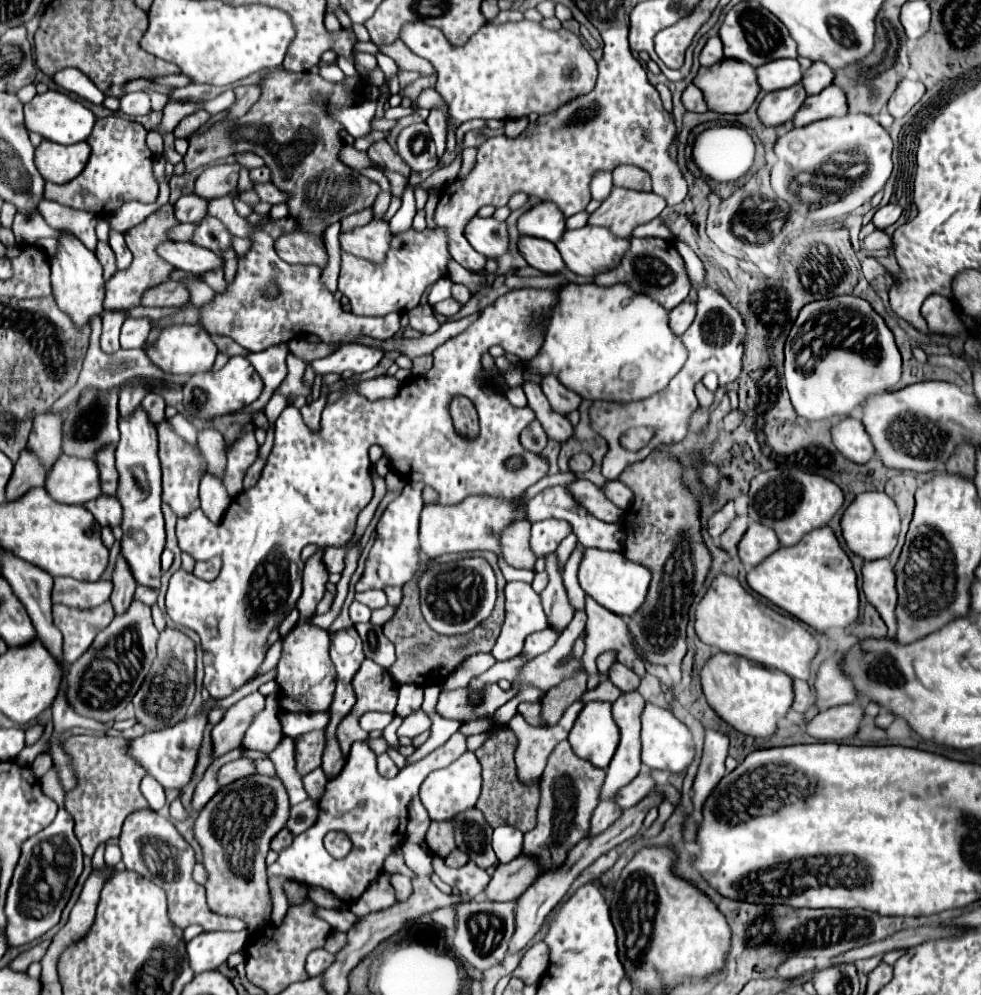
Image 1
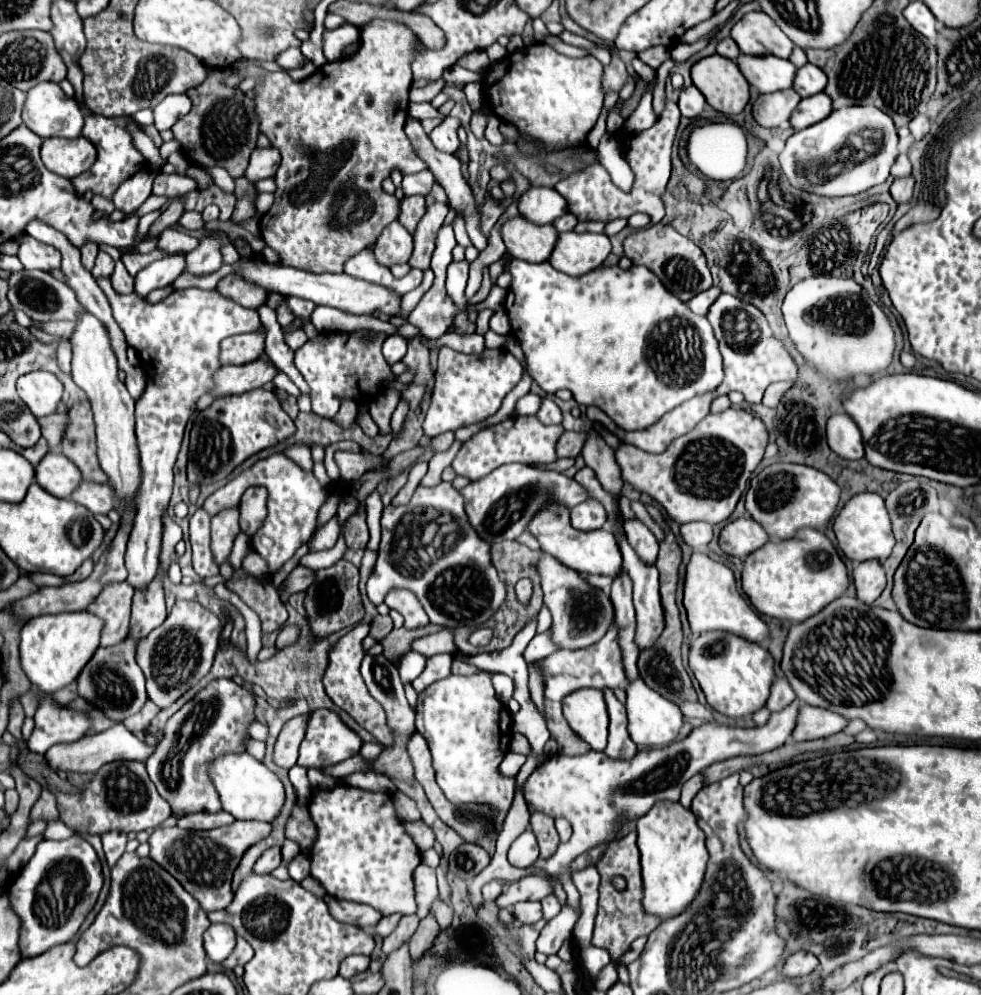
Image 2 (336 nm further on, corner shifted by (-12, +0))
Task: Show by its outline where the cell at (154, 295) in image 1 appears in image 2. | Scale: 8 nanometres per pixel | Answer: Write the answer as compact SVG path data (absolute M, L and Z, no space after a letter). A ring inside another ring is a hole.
M226 275L218 281L216 285L216 291L222 295L222 297L228 297L232 301L236 301L238 305L242 307L260 307L266 303L266 297L268 297L268 291L258 287L258 285L250 285L246 281L242 281L242 277L238 275Z

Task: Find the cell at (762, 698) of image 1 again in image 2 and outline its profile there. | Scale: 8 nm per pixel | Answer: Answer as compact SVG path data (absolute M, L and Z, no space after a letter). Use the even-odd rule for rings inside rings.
M702 633L690 647L690 669L706 695L708 705L728 717L746 717L762 709L774 683L774 659L758 643L744 641L732 633Z

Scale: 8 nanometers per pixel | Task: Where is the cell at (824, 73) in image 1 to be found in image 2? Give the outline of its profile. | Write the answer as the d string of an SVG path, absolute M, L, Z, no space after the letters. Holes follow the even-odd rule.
M806 63L804 67L800 67L796 71L796 79L794 79L794 89L800 97L810 97L810 95L816 95L820 91L824 91L826 87L826 75L820 67L812 65L812 63Z

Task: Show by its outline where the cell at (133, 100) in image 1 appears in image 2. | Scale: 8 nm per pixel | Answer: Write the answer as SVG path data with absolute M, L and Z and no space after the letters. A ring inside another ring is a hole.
M170 95L164 97L152 111L154 111L154 125L158 131L170 129L182 115L190 111L192 103L188 95Z

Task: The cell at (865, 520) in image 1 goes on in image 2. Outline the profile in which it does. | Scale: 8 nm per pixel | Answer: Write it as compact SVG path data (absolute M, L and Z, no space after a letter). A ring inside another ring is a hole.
M858 493L854 495L838 513L834 519L834 533L838 539L840 549L844 555L856 563L876 559L884 561L890 557L894 549L894 533L888 517L888 509L884 505L884 499L878 493Z

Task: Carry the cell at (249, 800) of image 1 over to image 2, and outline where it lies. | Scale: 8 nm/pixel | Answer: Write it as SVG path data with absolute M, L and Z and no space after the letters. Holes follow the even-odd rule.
M238 937L236 949L232 951L232 955L230 955L226 961L222 961L222 965L224 965L226 969L234 969L236 965L244 965L244 963L248 963L248 961L252 959L252 955L254 955L252 945L246 943L242 937Z

